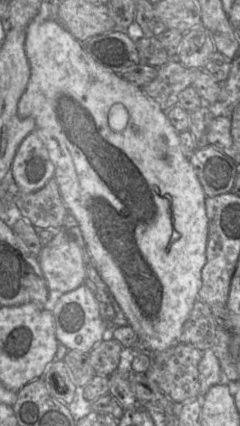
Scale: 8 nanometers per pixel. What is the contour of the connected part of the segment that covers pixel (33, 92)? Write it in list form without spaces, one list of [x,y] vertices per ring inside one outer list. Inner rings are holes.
[[[51,18],[44,22],[36,22],[33,19],[26,27],[25,52],[30,65],[30,79],[18,102],[17,114],[20,118],[31,117],[35,120],[34,131],[38,133],[47,147],[55,167],[54,178],[59,185],[62,199],[70,214],[78,221],[92,263],[120,305],[128,324],[144,347],[144,351],[152,355],[174,347],[179,343],[183,326],[198,300],[208,241],[208,218],[205,209],[207,196],[193,166],[182,152],[179,133],[168,120],[166,113],[147,96],[142,88],[99,64],[84,50],[82,43],[60,22]]]

